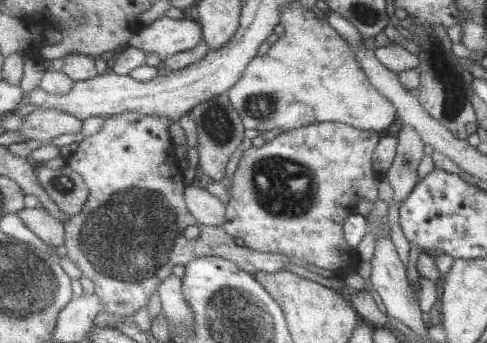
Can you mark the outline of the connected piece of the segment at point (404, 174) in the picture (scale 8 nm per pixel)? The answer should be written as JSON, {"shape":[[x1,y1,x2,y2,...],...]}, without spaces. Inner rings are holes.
{"shape":[[402,121,402,128,397,132,396,155,385,176,394,190,393,203,403,203,421,180,417,175,417,167,425,155,423,148,426,144,417,130,405,121]]}

